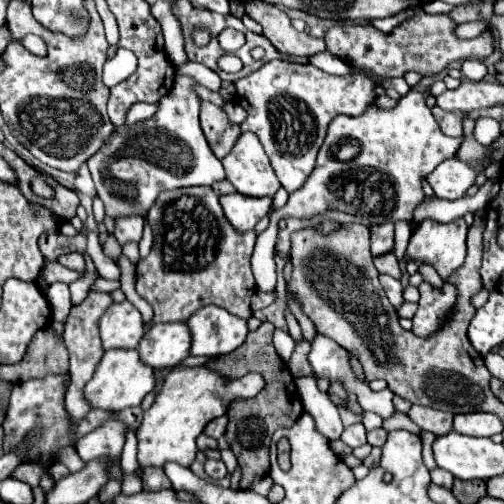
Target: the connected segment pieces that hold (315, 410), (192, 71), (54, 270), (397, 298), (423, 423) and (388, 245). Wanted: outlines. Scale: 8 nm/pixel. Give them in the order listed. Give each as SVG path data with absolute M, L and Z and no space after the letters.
M300 377L300 379L296 379L296 387L302 397L304 411L312 415L318 431L330 441L338 439L344 431L344 425L340 421L336 405L330 401L330 397L326 393L322 393L316 387L316 379L314 377Z
M186 61L182 65L176 65L176 73L178 75L188 75L192 79L196 79L200 85L208 87L210 91L218 91L222 79L218 77L218 73L210 71L206 65L202 63L194 63L194 61Z
M50 263L46 267L46 279L48 281L64 281L64 283L72 283L76 279L80 279L84 275L84 271L72 271L72 269L66 269L64 265L60 263Z
M380 275L380 283L382 283L382 287L384 287L384 291L386 291L386 297L390 299L390 303L398 309L398 307L404 303L400 281L394 279L394 277L390 277L390 275Z
M412 405L408 417L424 431L438 431L436 435L446 435L448 431L452 431L452 413L448 411L438 411L432 407L422 407L422 405Z
M384 223L372 227L372 255L380 257L382 253L390 253L394 249L394 225Z

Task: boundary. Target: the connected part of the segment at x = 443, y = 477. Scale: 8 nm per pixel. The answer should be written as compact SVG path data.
M436 467L436 469L432 469L432 471L430 471L430 475L432 475L432 481L434 481L436 485L442 485L442 487L446 487L446 489L450 489L450 487L452 487L452 481L454 481L452 473L448 473L448 471L444 471L444 469Z

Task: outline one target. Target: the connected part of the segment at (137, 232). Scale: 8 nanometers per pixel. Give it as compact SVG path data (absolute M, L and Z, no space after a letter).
M138 215L132 217L124 217L124 219L116 219L116 229L114 229L114 237L116 241L122 245L126 245L128 241L138 243L142 239L142 225L144 219Z

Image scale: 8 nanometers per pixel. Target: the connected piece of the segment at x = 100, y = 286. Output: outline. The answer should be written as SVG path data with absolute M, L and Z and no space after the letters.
M98 277L96 283L92 285L92 289L96 289L96 291L104 291L104 293L112 293L112 291L120 289L120 281L108 281L108 279Z

